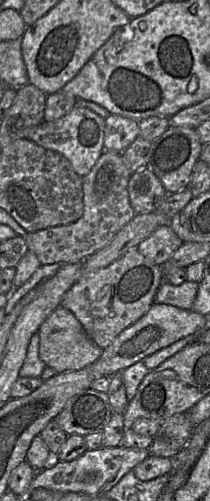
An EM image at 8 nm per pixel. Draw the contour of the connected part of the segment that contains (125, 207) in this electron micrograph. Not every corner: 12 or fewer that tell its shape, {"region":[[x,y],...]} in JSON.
{"region":[[122,153],[82,178],[84,211],[29,232],[42,265],[84,262],[136,214]]}

